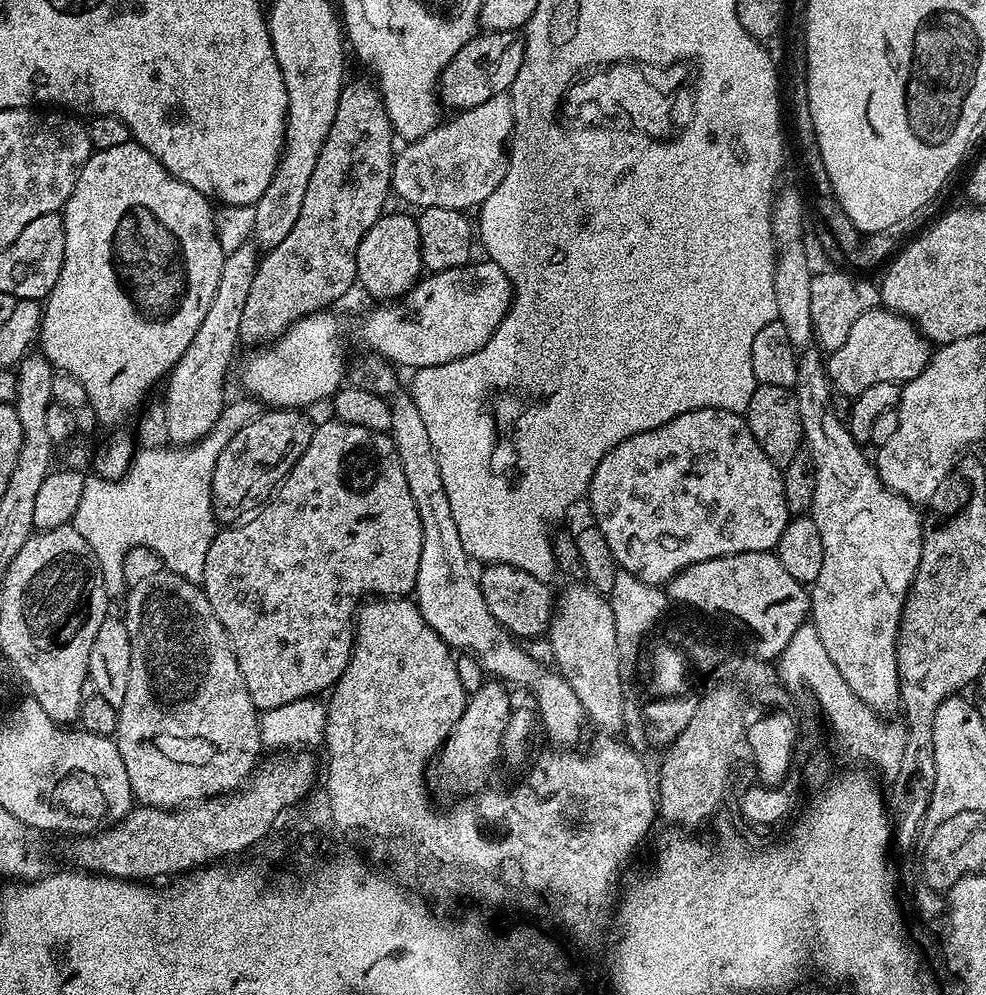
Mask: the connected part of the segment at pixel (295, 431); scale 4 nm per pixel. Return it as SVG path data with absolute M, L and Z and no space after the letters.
M264 410L246 426L242 426L242 430L234 434L234 438L230 438L226 450L218 454L218 462L212 467L212 509L221 525L235 525L249 514L255 513L290 474L298 458L306 454L306 446L310 446L314 431L314 420L308 414L304 410Z

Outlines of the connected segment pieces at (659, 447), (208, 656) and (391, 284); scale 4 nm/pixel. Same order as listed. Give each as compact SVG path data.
M703 408L678 414L674 418L670 418L670 422L666 422L654 430L634 434L630 438L626 438L626 442L609 450L602 458L602 462L598 462L598 466L594 470L594 478L588 483L586 504L592 507L592 516L596 519L593 520L595 527L600 528L606 542L610 542L610 550L614 554L617 565L623 571L634 574L634 578L638 578L642 582L664 586L686 566L690 566L694 562L706 562L710 558L718 558L726 554L773 551L778 538L782 538L782 530L786 530L790 519L783 482L781 469L774 462L770 462L770 458L766 458L762 446L758 446L747 419L741 413L721 408Z
M132 548L125 554L124 583L128 605L125 606L124 612L122 611L122 619L130 634L130 683L126 685L126 698L122 698L122 706L118 710L118 726L114 739L118 746L118 754L122 754L122 762L126 765L126 775L130 777L133 797L141 805L149 808L175 810L191 805L193 802L222 796L243 788L252 773L256 771L258 761L261 759L260 716L250 698L250 690L246 690L242 670L238 670L238 658L234 654L230 638L222 622L218 622L203 587L165 568L163 560L148 548Z
M404 212L382 215L362 238L356 255L356 279L376 302L391 302L401 299L421 279L420 239L417 217Z

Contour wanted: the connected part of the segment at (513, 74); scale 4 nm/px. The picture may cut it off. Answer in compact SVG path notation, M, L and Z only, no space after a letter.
M481 31L473 36L470 42L466 42L466 46L462 46L462 50L458 50L458 54L454 54L454 58L450 58L450 62L444 67L444 72L440 75L438 95L447 107L448 104L452 107L452 110L482 106L482 102L495 96L505 95L511 89L514 78L518 78L518 70L522 70L523 61L524 42L516 32Z

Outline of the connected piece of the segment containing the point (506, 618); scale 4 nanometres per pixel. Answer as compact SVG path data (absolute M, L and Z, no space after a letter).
M490 564L483 569L479 577L480 589L486 598L486 606L496 621L513 637L540 636L548 631L554 611L554 592L548 589L545 581L526 574L526 570L518 570L505 564Z

